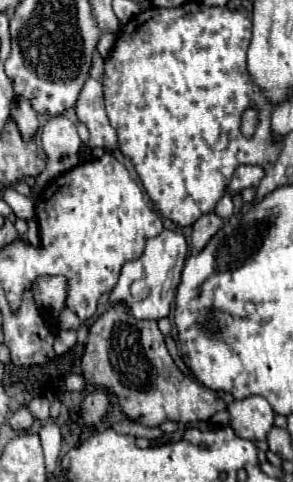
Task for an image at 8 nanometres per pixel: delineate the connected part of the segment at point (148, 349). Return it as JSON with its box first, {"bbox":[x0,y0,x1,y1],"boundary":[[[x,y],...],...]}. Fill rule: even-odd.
{"bbox":[82,303,226,427],"boundary":[[[114,303],[90,327],[82,355],[82,375],[90,385],[114,395],[118,407],[130,421],[146,427],[160,427],[164,421],[182,425],[208,421],[214,413],[226,409],[226,403],[212,389],[180,373],[166,349],[158,321],[136,321],[124,303]]]}

